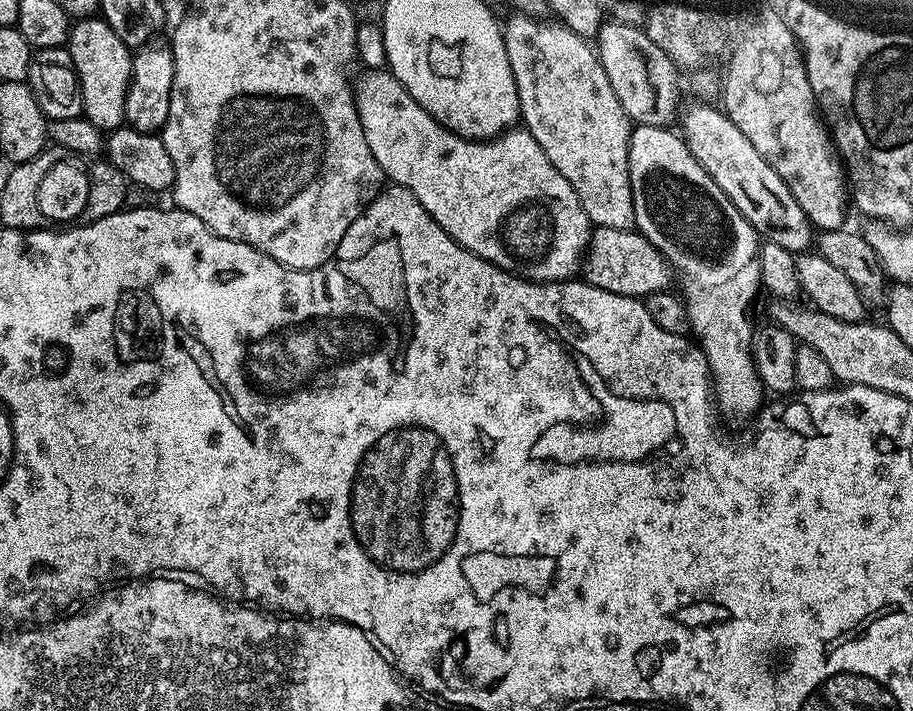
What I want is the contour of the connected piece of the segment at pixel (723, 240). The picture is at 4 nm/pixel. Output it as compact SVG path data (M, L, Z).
M638 124L633 127L630 146L628 147L628 161L630 162L630 190L634 198L636 228L668 259L669 265L671 265L675 275L678 277L678 284L680 280L681 289L679 288L679 291L682 293L684 306L688 311L688 326L691 335L698 341L700 348L704 351L708 359L708 365L712 371L714 400L718 405L719 411L721 408L726 415L733 416L736 420L744 420L747 416L752 418L759 413L766 400L766 389L764 385L760 383L756 363L752 357L752 342L754 339L752 303L755 302L756 295L762 292L762 283L760 281L760 245L762 243L762 237L760 233L754 230L754 226L750 226L750 222L746 222L746 218L738 210L738 206L734 206L734 202L730 202L730 198L726 198L726 194L722 194L718 182L714 182L714 178L710 178L710 174L706 174L706 170L694 158L694 154L690 154L683 135L677 134L675 131L672 133L672 130L673 129L668 126L659 128L658 126L646 126L645 124Z

